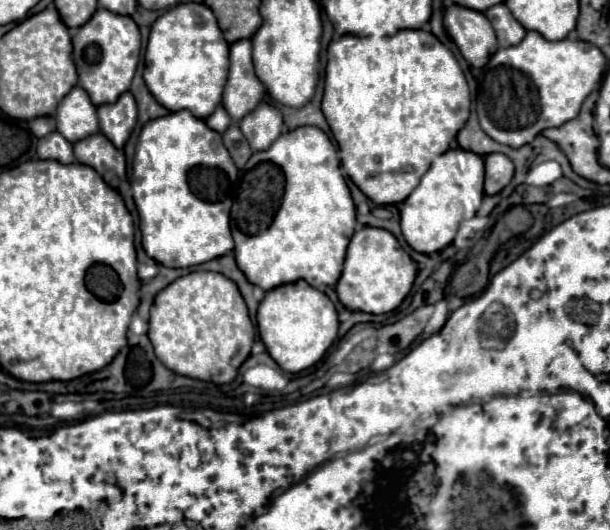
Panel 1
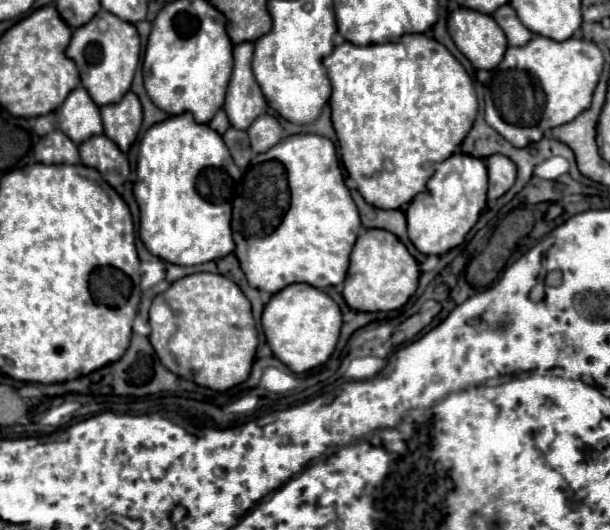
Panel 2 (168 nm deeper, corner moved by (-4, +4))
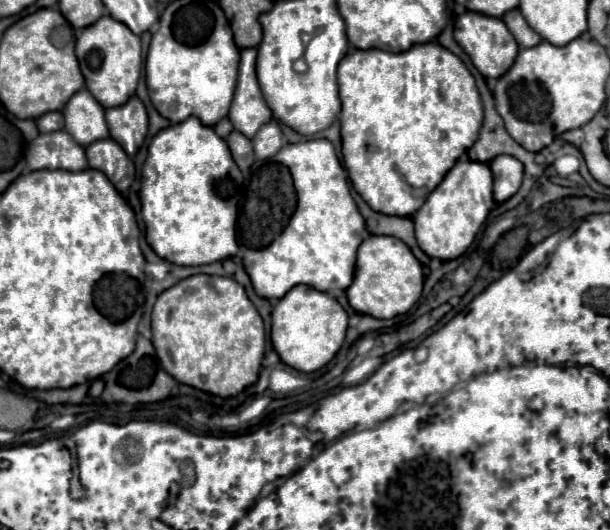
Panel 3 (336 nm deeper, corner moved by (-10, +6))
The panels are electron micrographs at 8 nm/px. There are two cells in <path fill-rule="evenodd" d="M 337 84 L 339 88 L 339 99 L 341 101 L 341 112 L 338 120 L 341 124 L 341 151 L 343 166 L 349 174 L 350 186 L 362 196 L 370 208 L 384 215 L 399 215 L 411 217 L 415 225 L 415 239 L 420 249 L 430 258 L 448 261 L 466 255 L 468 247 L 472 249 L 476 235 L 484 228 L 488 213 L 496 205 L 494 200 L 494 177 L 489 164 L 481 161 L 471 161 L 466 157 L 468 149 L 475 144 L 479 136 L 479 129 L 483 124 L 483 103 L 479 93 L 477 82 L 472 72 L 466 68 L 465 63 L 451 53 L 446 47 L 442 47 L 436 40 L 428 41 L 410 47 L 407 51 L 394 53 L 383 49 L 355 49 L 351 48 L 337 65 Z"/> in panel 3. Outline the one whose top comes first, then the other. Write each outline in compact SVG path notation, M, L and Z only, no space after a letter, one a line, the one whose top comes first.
M436 40L428 41L410 47L407 51L394 53L383 49L355 49L351 48L344 55L337 65L337 84L339 88L339 99L341 101L341 112L338 120L341 124L341 151L343 156L343 166L349 174L350 186L362 196L370 208L384 215L399 215L401 217L411 217L416 213L422 204L426 202L428 195L445 177L446 173L459 161L459 158L466 157L468 149L475 144L479 136L479 129L483 124L483 103L479 93L477 82L474 80L472 72L466 68L465 63L451 53L446 47L442 47Z
M461 157L429 193L422 207L413 213L415 239L428 257L448 261L466 255L468 247L472 249L476 235L482 231L488 213L496 205L493 175L489 164Z

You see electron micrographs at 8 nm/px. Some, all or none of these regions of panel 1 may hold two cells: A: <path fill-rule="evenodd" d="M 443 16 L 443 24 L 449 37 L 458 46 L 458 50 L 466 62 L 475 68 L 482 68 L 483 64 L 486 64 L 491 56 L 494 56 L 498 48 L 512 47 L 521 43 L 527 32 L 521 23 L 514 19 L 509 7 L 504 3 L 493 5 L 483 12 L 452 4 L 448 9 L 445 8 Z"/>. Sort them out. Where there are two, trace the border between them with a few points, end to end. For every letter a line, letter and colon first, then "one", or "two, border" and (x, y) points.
A: two, border (483, 12), (483, 15), (493, 29), (498, 47)

